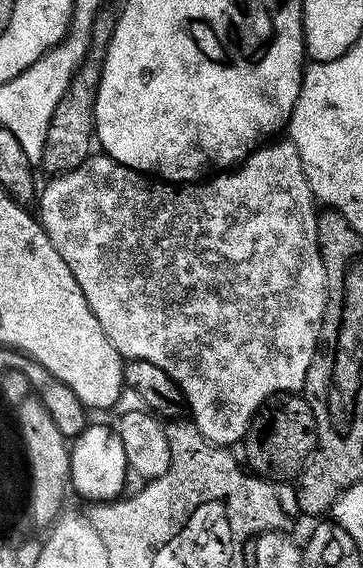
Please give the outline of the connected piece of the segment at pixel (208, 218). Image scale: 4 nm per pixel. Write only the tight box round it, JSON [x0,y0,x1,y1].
[36,140,326,447]

